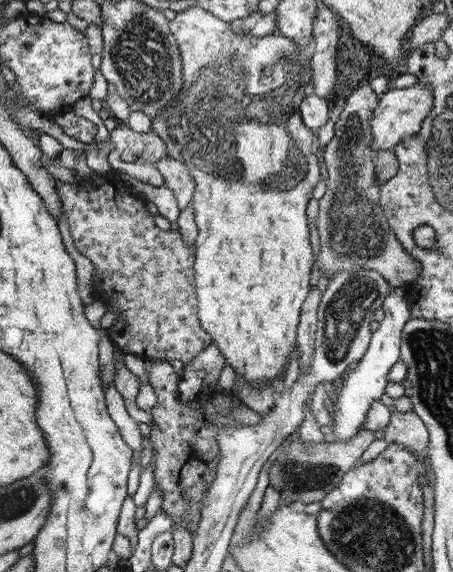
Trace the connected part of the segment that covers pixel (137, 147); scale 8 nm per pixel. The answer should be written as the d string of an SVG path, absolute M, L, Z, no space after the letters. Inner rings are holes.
M125 123L110 132L110 138L105 143L97 141L92 144L96 144L96 148L104 154L116 149L121 153L133 153L145 163L154 163L169 157L166 144L159 135L153 131L136 132Z

